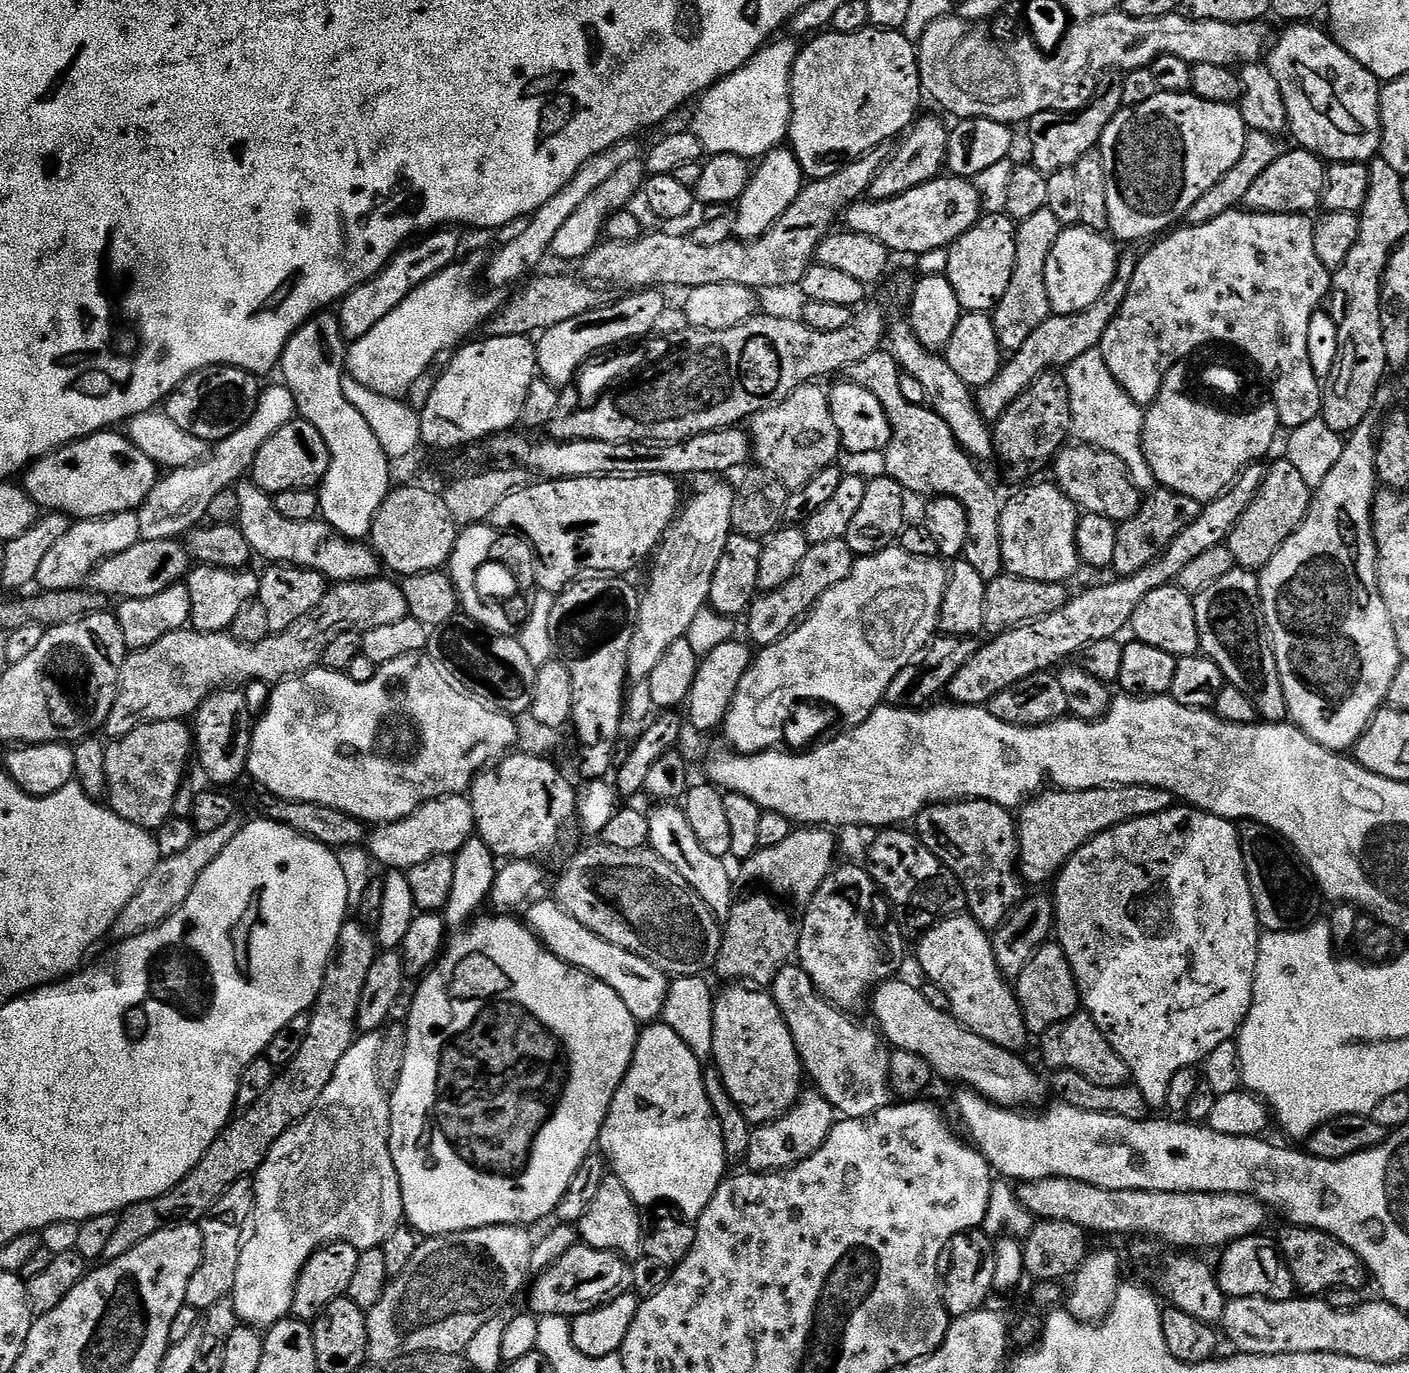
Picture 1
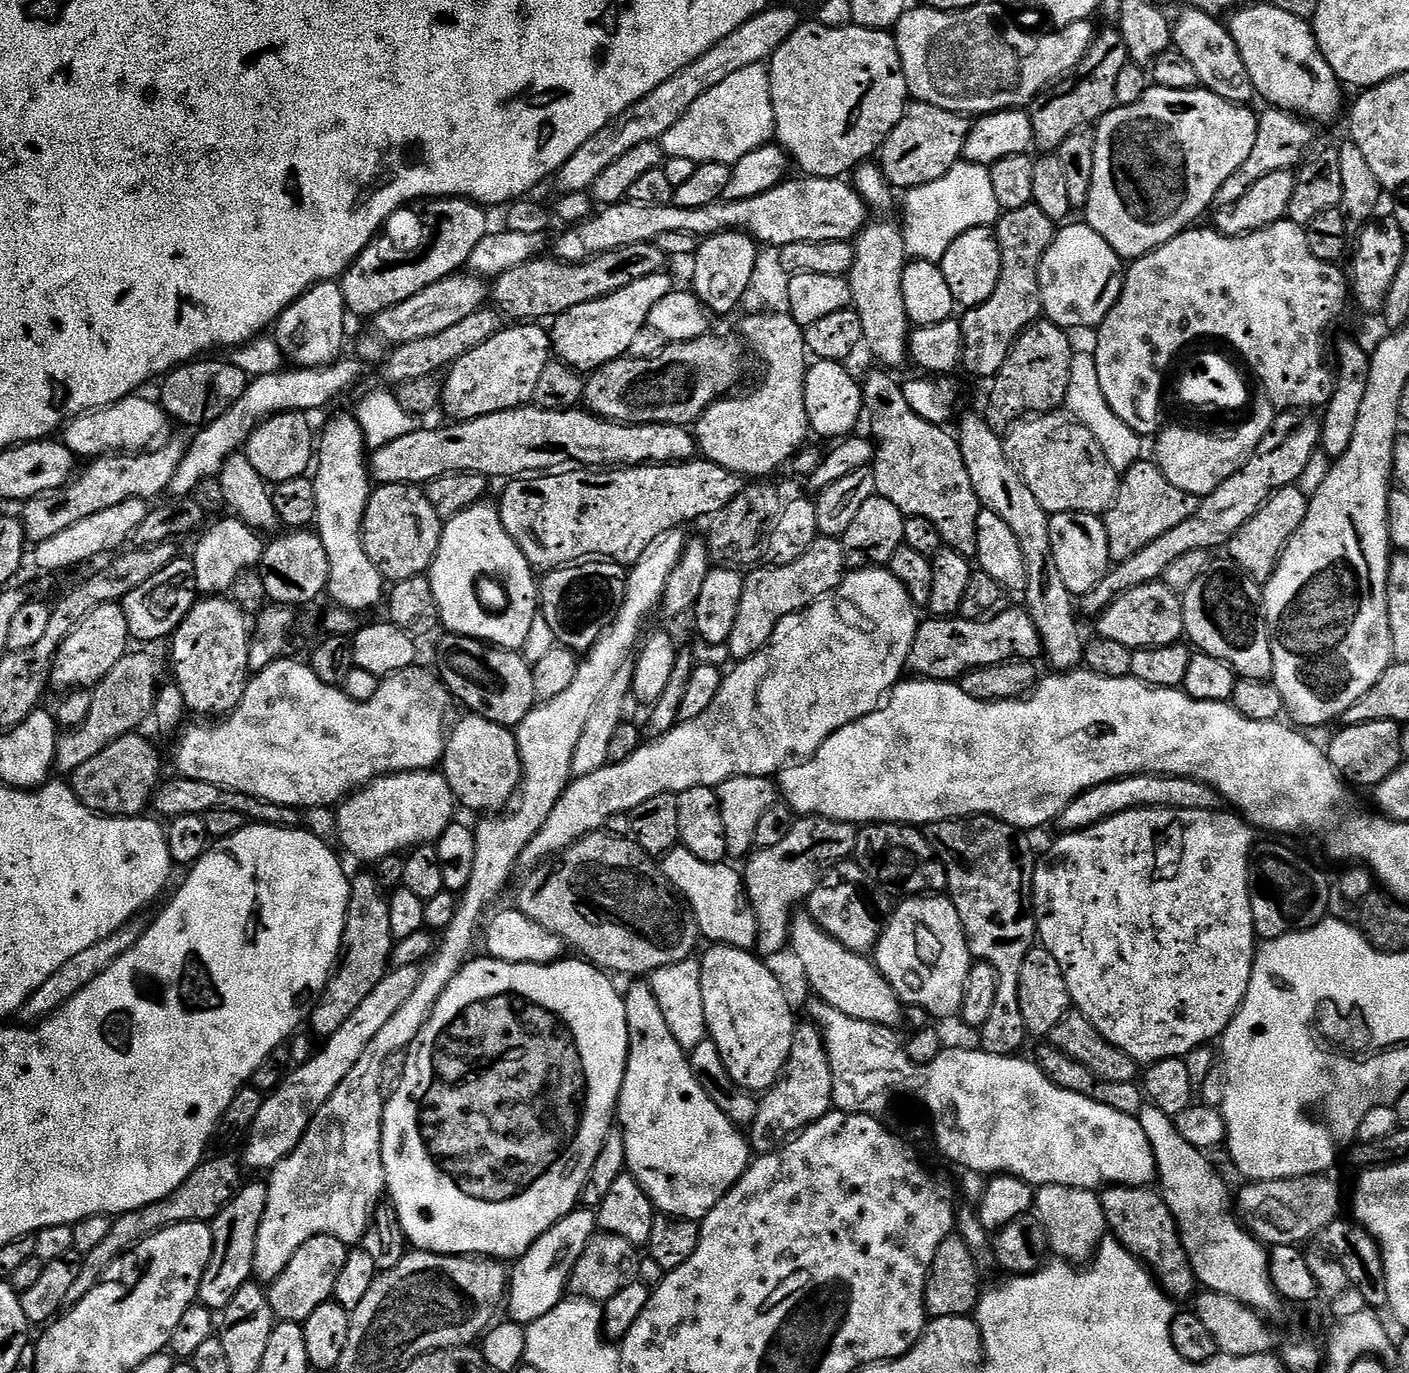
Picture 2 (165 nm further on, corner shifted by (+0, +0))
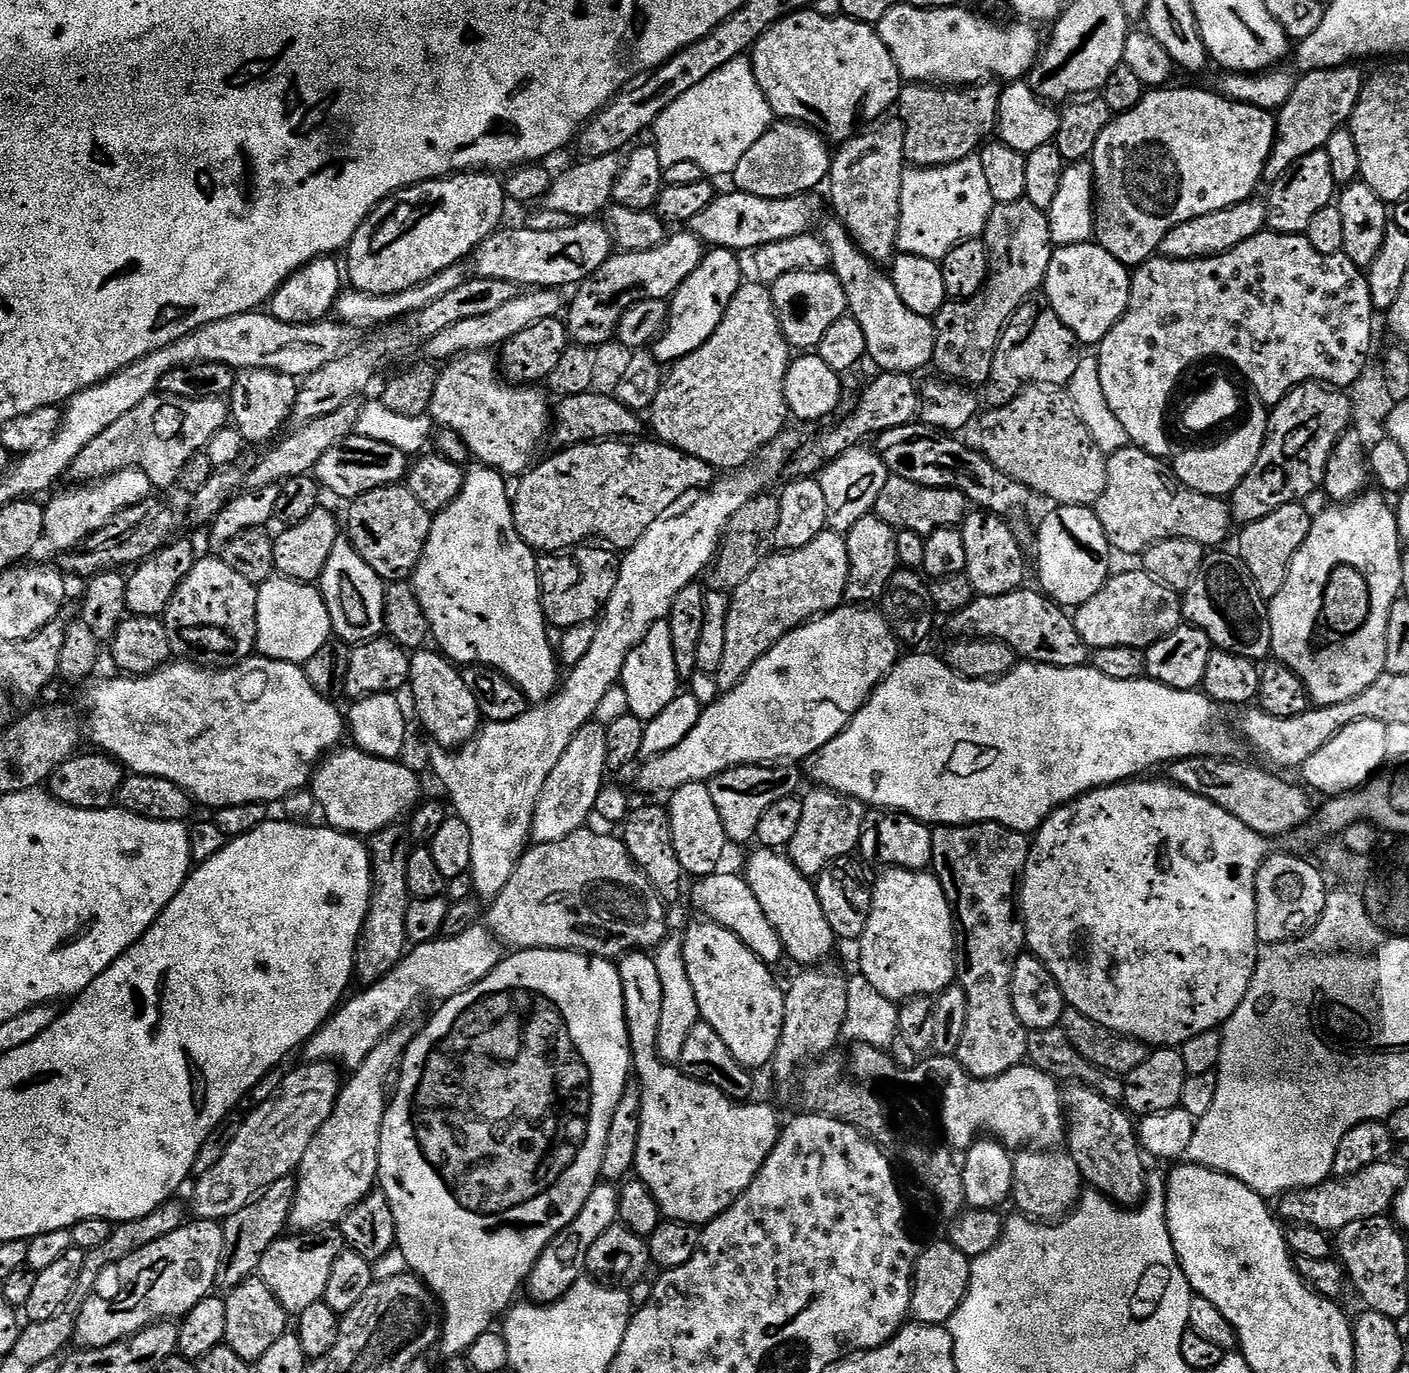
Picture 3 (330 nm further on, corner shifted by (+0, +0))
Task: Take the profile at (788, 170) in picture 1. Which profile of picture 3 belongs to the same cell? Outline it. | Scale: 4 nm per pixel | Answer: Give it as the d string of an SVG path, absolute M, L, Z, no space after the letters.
M712 248L705 251L698 270L694 270L694 274L690 274L690 278L678 286L678 290L670 297L667 325L650 348L661 365L671 366L677 360L686 358L698 350L698 346L702 346L702 342L706 342L714 330L718 330L718 322L722 322L722 314L726 314L726 306L730 306L730 298L738 294L742 283L740 260L741 257L728 248Z

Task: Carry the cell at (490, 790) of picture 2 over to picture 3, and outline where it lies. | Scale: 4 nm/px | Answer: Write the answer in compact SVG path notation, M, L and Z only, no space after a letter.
M416 650L410 656L410 674L407 687L412 688L412 700L416 703L416 716L428 731L433 745L455 750L476 737L482 727L482 717L470 686L466 686L463 671L439 651Z

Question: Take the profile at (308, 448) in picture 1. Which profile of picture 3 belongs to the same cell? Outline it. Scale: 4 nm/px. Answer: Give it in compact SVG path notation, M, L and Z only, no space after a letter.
M257 368L237 371L236 381L230 393L230 420L242 434L245 445L264 443L267 445L277 435L275 432L284 423L292 420L294 402L298 398L299 389L300 384L295 376Z

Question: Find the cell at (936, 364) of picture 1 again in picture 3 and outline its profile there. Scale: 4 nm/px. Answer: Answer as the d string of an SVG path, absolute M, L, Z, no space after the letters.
M885 119L867 130L861 130L849 140L843 141L831 157L831 172L826 179L826 189L832 195L835 219L843 224L854 243L877 265L884 266L897 255L896 239L902 214L902 178L906 171L904 159L904 121Z

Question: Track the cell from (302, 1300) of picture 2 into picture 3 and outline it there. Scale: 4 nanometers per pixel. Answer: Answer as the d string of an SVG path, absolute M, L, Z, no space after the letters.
M336 1226L318 1228L314 1232L285 1234L274 1241L266 1254L262 1254L258 1279L270 1286L270 1294L278 1298L278 1302L288 1313L299 1314L309 1306L314 1306L314 1302L323 1300L330 1270L338 1259L338 1254L344 1251L346 1245L339 1227Z

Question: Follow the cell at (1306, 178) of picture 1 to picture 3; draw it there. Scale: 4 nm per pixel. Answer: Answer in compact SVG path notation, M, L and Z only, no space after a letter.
M1267 199L1243 200L1226 210L1214 210L1210 214L1190 218L1190 222L1182 222L1182 226L1174 226L1174 230L1170 230L1170 234L1166 234L1166 238L1162 238L1158 252L1159 255L1171 260L1201 260L1211 256L1221 256L1267 228Z

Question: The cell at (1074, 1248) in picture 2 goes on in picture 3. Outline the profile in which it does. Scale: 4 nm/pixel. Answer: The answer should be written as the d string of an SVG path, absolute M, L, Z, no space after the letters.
M1020 1150L1013 1159L1013 1188L1011 1203L1016 1203L1023 1215L1037 1222L1056 1222L1076 1207L1082 1195L1082 1177L1074 1158L1064 1150Z

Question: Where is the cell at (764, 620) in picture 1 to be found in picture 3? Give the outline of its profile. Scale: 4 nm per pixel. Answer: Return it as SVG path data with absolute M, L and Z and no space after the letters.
M826 530L802 550L773 551L731 593L732 605L726 618L726 650L722 653L722 666L714 673L720 690L727 690L774 647L787 632L806 624L825 612L833 612L845 603L844 591L848 581L848 551L841 533Z

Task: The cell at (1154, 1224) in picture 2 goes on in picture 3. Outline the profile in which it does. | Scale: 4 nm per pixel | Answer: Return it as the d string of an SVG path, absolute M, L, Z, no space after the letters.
M1072 1084L1069 1089L1062 1096L1067 1120L1066 1151L1074 1158L1083 1183L1121 1206L1139 1205L1150 1187L1150 1175L1144 1169L1146 1156L1133 1117L1119 1103L1102 1098L1094 1090L1080 1084Z

